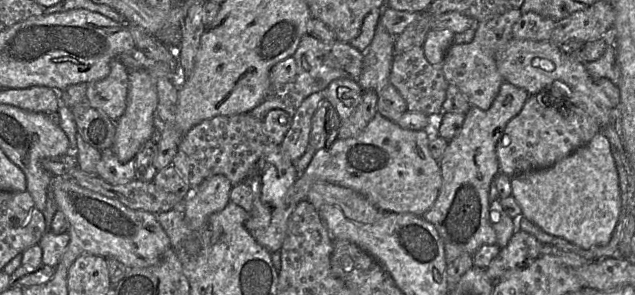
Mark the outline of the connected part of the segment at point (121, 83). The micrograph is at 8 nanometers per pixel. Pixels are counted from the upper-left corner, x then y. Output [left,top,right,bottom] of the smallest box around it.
[57,58,129,122]

